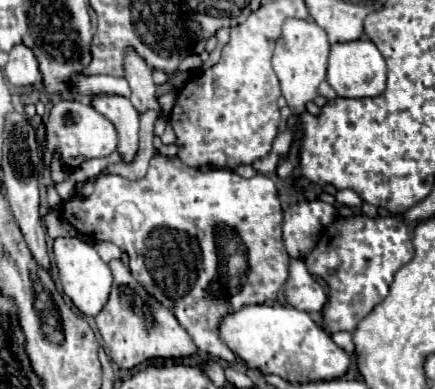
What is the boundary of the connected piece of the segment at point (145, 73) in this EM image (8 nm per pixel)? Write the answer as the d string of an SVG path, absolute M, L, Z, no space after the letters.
M129 48L125 56L125 80L131 86L131 104L139 114L145 114L147 110L157 110L157 98L155 98L155 84L151 80L151 70L147 64Z

